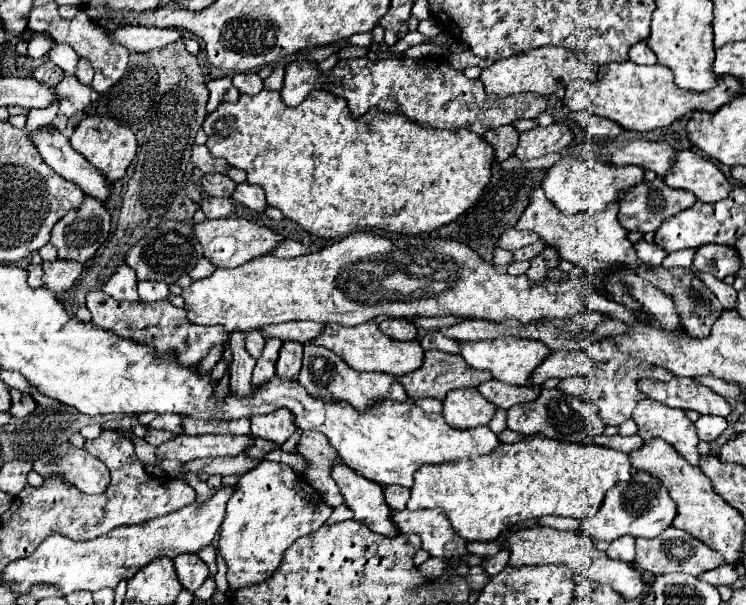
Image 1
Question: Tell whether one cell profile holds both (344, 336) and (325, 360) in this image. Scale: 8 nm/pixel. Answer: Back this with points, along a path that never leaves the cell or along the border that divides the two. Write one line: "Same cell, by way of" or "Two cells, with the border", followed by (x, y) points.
Two cells, with the border (313, 341), (316, 345), (325, 347), (342, 357), (356, 371), (389, 373), (398, 377)

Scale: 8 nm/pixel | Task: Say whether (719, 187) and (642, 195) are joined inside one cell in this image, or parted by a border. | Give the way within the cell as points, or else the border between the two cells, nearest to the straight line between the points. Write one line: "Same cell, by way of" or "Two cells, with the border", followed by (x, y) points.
Two cells, with the border (661, 178), (661, 180), (666, 185), (668, 185), (668, 187), (672, 187), (672, 189), (679, 189), (689, 191), (690, 193), (694, 193), (697, 200)

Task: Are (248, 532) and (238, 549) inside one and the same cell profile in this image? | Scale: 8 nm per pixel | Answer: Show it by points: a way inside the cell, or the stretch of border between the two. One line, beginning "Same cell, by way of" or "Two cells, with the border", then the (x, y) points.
Same cell, by way of (245, 543)

